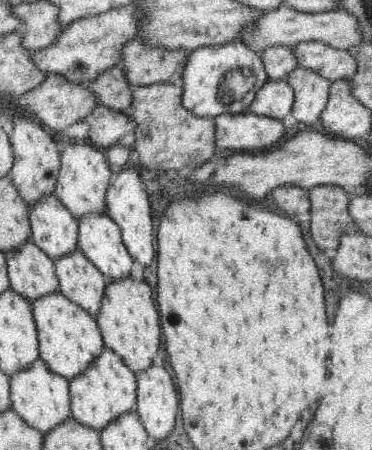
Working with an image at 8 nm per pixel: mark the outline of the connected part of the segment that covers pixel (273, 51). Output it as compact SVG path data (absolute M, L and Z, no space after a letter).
M292 46L267 47L261 54L264 71L270 80L286 79L298 68L298 61Z

